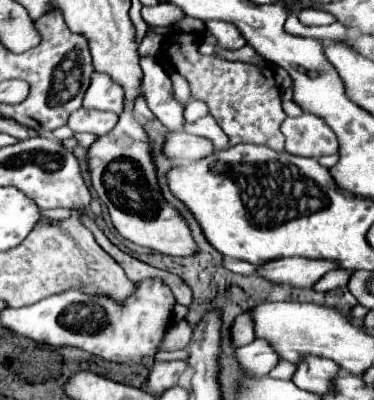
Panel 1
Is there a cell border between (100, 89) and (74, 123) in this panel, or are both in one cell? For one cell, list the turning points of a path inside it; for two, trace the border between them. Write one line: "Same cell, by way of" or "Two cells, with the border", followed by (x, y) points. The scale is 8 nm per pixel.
Two cells, with the border (82, 107), (85, 107), (86, 109), (114, 112), (115, 114), (119, 115)

